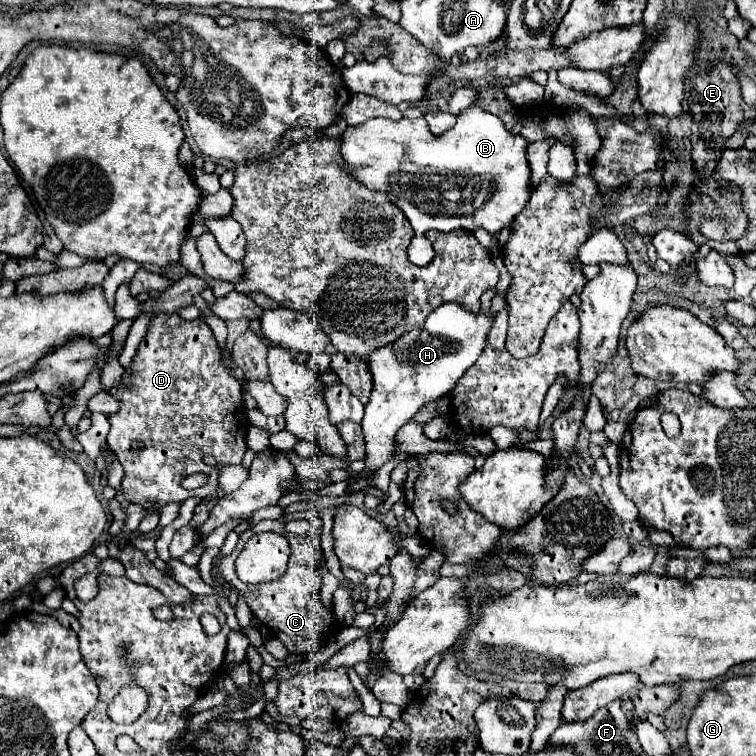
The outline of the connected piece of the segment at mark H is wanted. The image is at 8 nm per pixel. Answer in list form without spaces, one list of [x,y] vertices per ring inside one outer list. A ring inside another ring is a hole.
[[[447,302],[441,308],[433,310],[427,316],[427,322],[423,326],[415,326],[411,328],[407,334],[403,334],[403,338],[397,338],[395,342],[391,342],[391,346],[381,346],[379,350],[373,350],[367,356],[367,366],[371,370],[373,376],[373,390],[371,390],[371,400],[365,406],[365,418],[361,422],[363,426],[363,436],[365,436],[365,470],[369,470],[369,478],[385,464],[389,462],[389,458],[395,452],[395,436],[399,432],[399,428],[411,420],[423,404],[433,402],[441,396],[445,396],[447,392],[451,392],[457,384],[457,380],[475,364],[475,360],[479,358],[479,354],[483,352],[485,344],[487,344],[487,336],[489,330],[493,326],[493,316],[491,310],[465,310],[465,306],[459,306],[457,302]]]

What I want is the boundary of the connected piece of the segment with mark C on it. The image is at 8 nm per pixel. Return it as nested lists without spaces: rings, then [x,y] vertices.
[[[287,516],[281,520],[263,520],[259,524],[255,524],[251,530],[243,532],[237,548],[223,558],[215,558],[213,560],[213,570],[217,570],[221,574],[221,578],[225,582],[229,582],[233,588],[237,588],[243,596],[247,606],[251,608],[251,612],[265,624],[271,628],[273,636],[279,638],[285,648],[291,654],[311,654],[315,650],[319,650],[319,634],[323,636],[327,626],[333,622],[333,614],[329,610],[319,610],[323,606],[321,602],[321,576],[319,572],[313,568],[313,564],[319,560],[319,538],[311,538],[311,536],[293,536],[289,534],[289,542],[291,542],[291,558],[289,558],[289,568],[285,572],[283,578],[275,580],[275,582],[265,582],[265,584],[245,584],[242,582],[235,570],[235,561],[239,552],[243,550],[247,538],[251,538],[257,532],[267,532],[267,530],[275,530],[275,532],[283,532],[283,522],[287,522]]]

